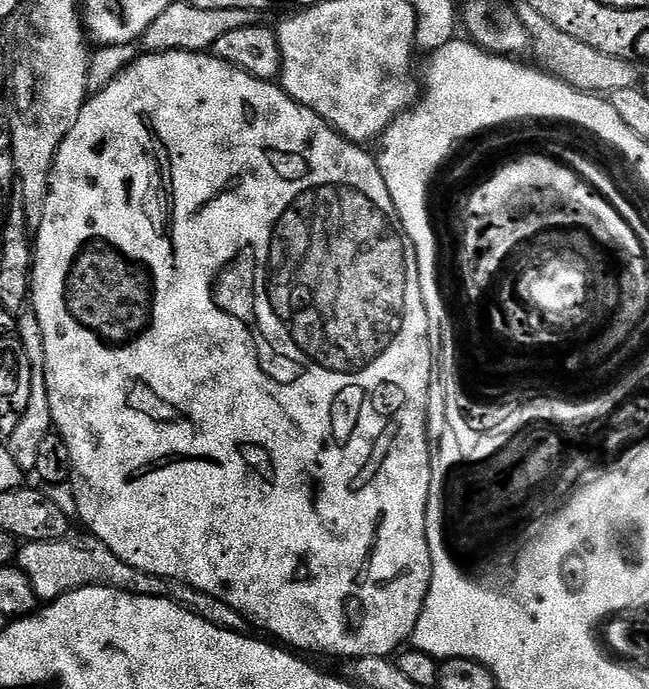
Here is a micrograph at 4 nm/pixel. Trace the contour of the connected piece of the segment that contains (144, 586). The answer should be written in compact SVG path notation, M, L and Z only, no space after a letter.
M83 535L46 542L24 542L19 545L18 566L26 574L26 578L30 578L30 586L37 601L51 602L79 588L116 588L119 592L129 592L135 596L160 596L164 600L180 604L195 616L200 616L219 628L228 628L231 632L245 631L244 616L226 606L226 602L180 580L168 580L164 576L146 574L122 562L122 558L118 558L118 554L114 554L110 546L103 544L97 536Z

